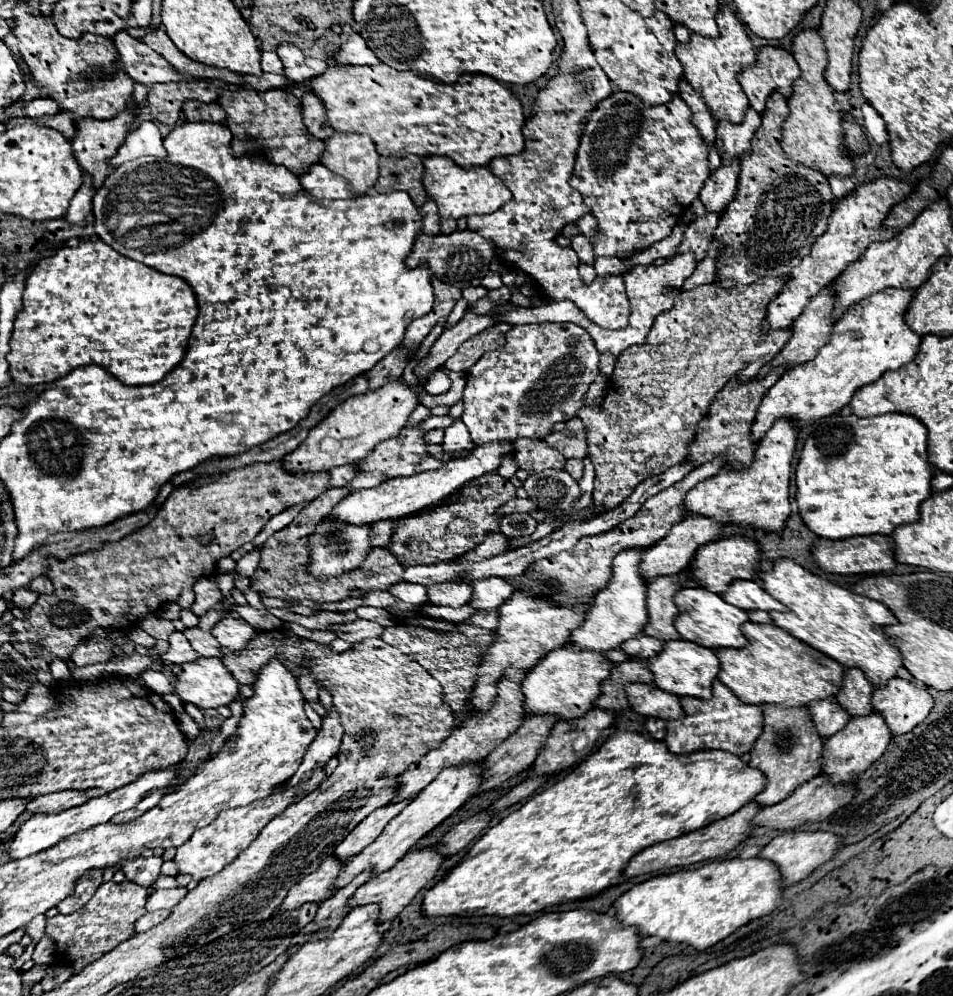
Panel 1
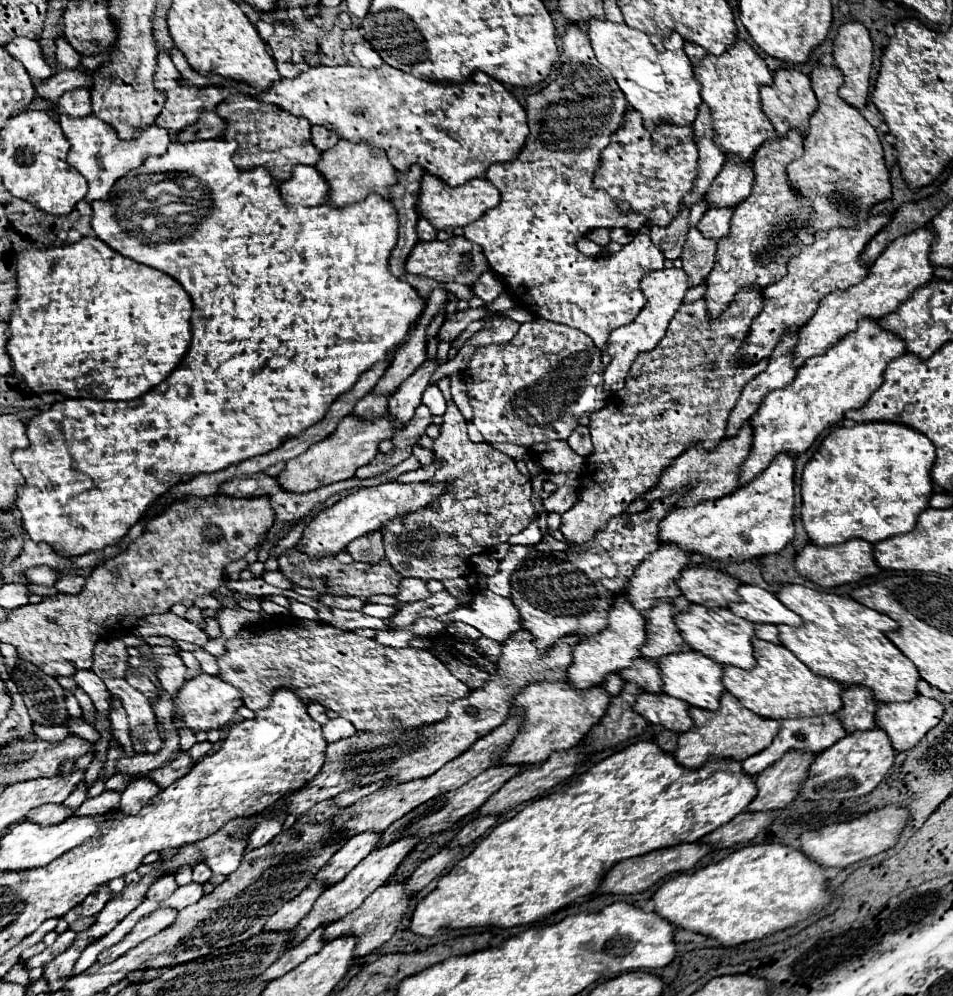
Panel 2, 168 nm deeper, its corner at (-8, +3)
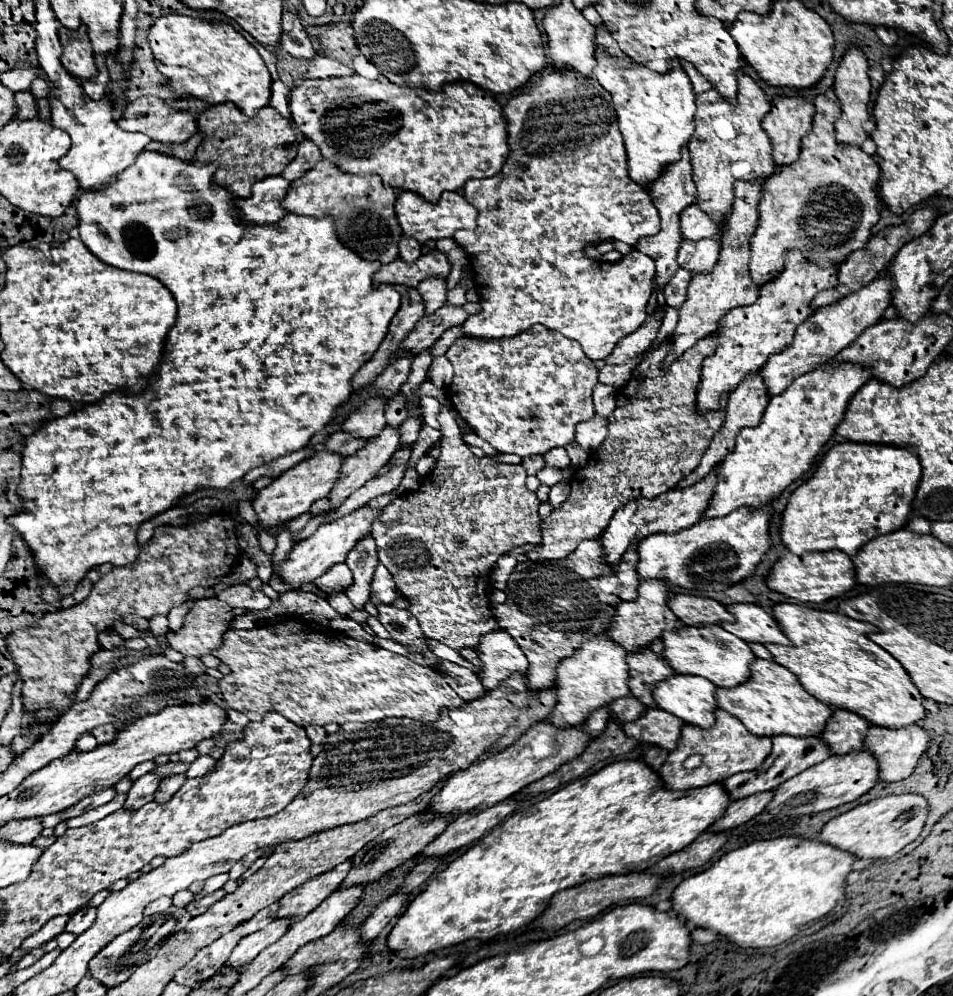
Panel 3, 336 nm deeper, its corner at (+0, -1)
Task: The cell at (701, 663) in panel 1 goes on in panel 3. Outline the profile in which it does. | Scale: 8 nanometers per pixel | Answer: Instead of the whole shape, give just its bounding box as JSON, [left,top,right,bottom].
[653,674,717,728]

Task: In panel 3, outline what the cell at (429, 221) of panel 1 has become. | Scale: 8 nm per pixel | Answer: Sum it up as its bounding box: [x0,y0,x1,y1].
[399,238,421,262]

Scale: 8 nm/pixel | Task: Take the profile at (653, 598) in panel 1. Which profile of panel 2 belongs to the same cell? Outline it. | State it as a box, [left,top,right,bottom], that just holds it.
[641,600,689,658]

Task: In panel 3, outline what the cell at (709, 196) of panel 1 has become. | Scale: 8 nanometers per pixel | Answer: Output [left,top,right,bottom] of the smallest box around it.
[677,238,719,274]

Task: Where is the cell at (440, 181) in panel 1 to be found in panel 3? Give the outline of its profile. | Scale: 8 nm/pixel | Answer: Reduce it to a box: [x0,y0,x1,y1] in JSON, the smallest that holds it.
[395,192,477,244]

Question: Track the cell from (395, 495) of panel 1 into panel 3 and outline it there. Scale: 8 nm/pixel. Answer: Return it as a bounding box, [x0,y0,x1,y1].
[275,506,381,590]

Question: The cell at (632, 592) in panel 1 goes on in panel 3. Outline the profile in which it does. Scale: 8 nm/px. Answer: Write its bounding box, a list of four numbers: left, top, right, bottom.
[547,634,629,728]

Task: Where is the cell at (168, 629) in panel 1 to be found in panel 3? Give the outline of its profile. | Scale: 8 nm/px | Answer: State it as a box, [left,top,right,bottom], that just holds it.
[215,618,463,728]

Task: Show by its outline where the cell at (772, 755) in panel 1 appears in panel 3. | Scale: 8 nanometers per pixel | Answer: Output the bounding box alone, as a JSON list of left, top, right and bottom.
[709,792,773,832]

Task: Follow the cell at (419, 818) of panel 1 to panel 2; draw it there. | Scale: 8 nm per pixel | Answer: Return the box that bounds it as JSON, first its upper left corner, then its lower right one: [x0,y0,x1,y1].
[291,836,421,946]

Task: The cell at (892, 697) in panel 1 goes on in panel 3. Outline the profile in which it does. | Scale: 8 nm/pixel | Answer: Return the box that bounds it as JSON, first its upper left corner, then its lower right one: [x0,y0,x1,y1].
[863,726,929,784]

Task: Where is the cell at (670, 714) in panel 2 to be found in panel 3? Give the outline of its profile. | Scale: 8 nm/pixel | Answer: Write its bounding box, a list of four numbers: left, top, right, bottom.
[623,708,683,750]

